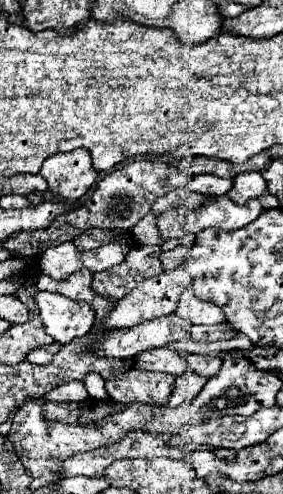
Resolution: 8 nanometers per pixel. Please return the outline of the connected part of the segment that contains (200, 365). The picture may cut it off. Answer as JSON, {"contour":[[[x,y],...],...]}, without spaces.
{"contour":[[[182,354],[188,362],[188,366],[200,374],[200,376],[208,376],[212,378],[214,374],[218,374],[220,366],[222,366],[222,360],[220,358],[210,358],[210,356],[202,356],[202,354]]]}

